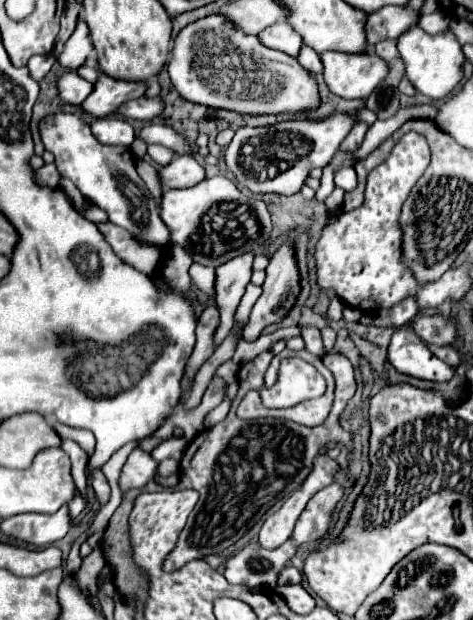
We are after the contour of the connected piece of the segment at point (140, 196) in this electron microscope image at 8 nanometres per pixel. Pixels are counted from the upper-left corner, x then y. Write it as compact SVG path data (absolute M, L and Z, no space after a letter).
M75 112L49 114L39 122L39 134L45 150L55 156L55 166L61 176L71 178L91 204L103 208L113 224L129 230L137 240L169 246L169 230L159 216L157 204L145 182L137 174L135 158L127 146L103 146L91 134L89 124Z

